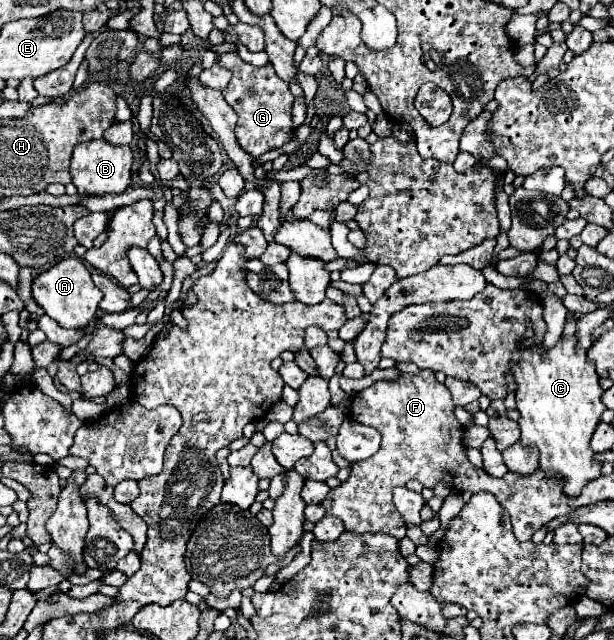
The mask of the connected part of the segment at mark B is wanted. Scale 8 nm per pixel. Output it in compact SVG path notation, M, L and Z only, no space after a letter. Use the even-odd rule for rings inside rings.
M92 139L78 143L70 159L70 175L78 193L106 195L106 193L124 193L130 187L130 167L132 151L128 145L110 145L106 139Z

